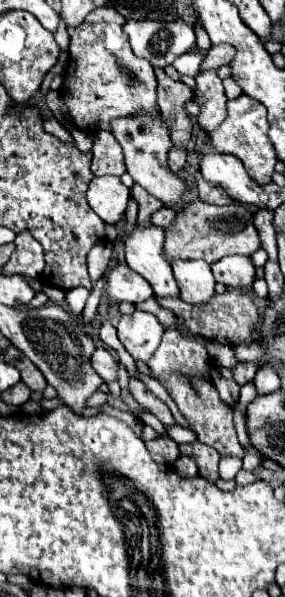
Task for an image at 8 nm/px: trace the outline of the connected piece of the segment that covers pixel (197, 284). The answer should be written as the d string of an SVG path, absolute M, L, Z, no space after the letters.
M174 259L172 263L180 299L192 305L206 303L214 295L214 275L204 259Z

